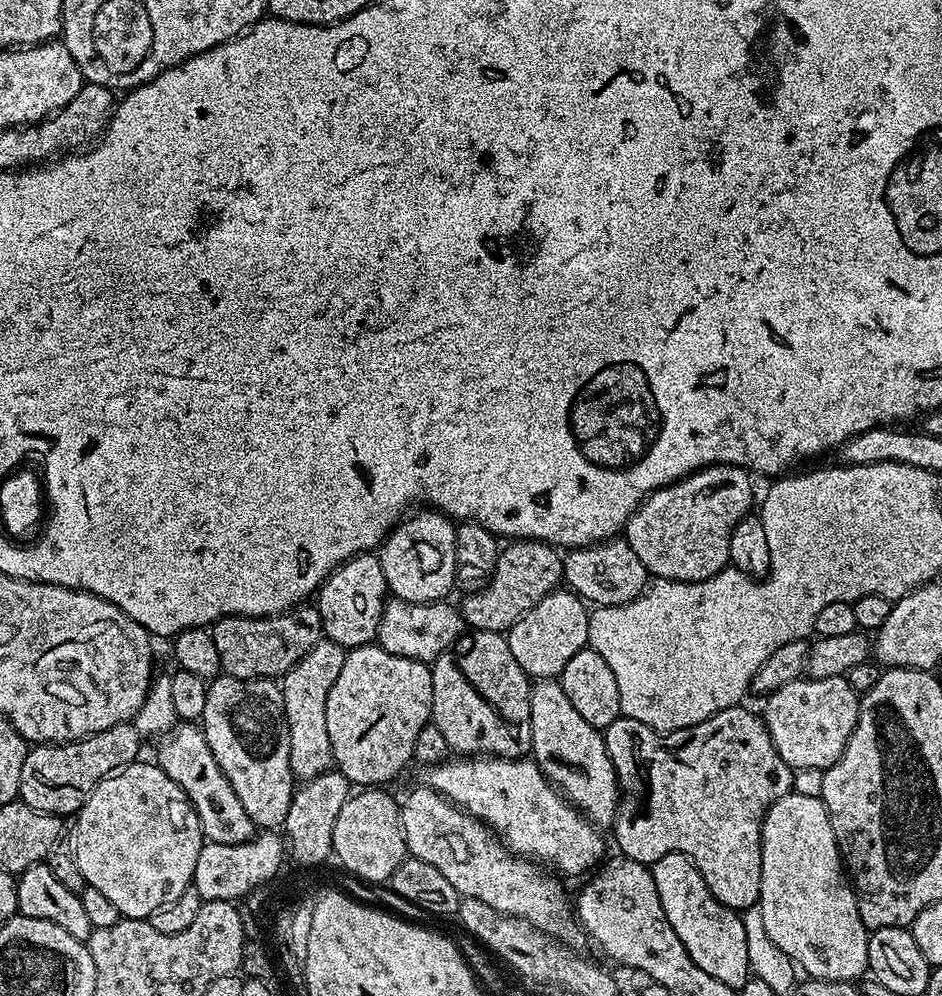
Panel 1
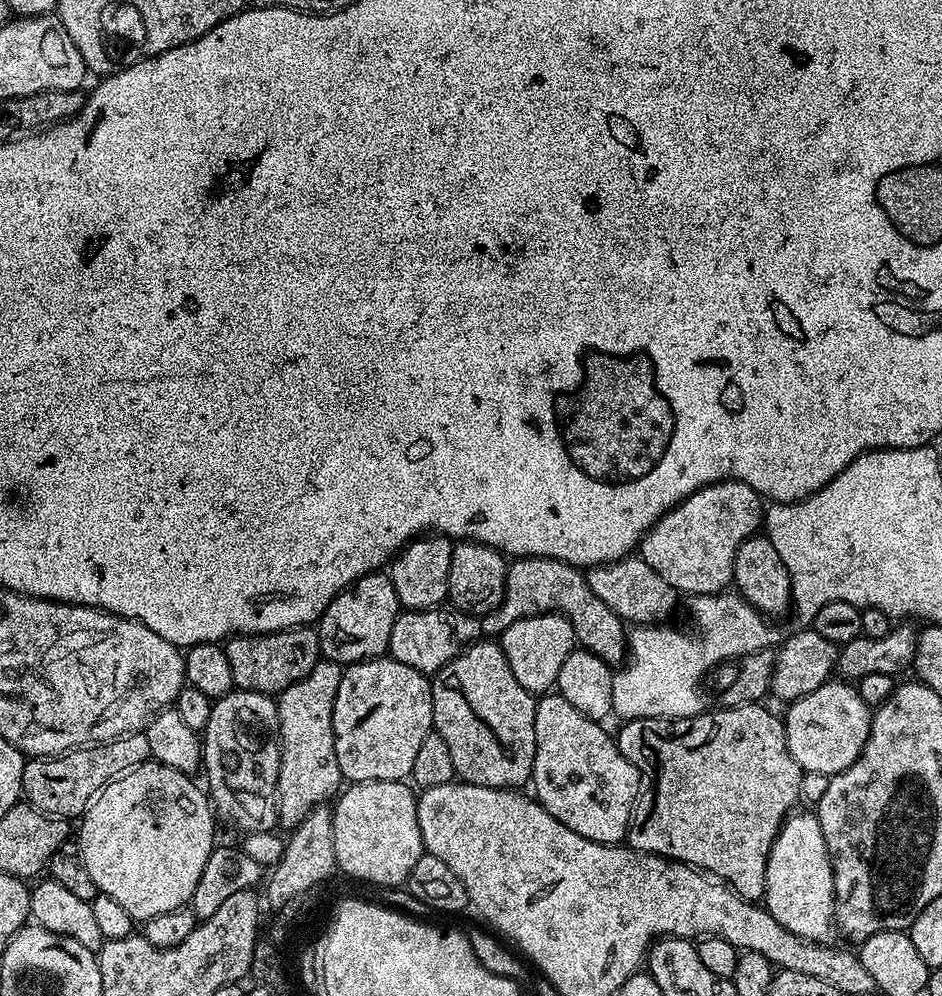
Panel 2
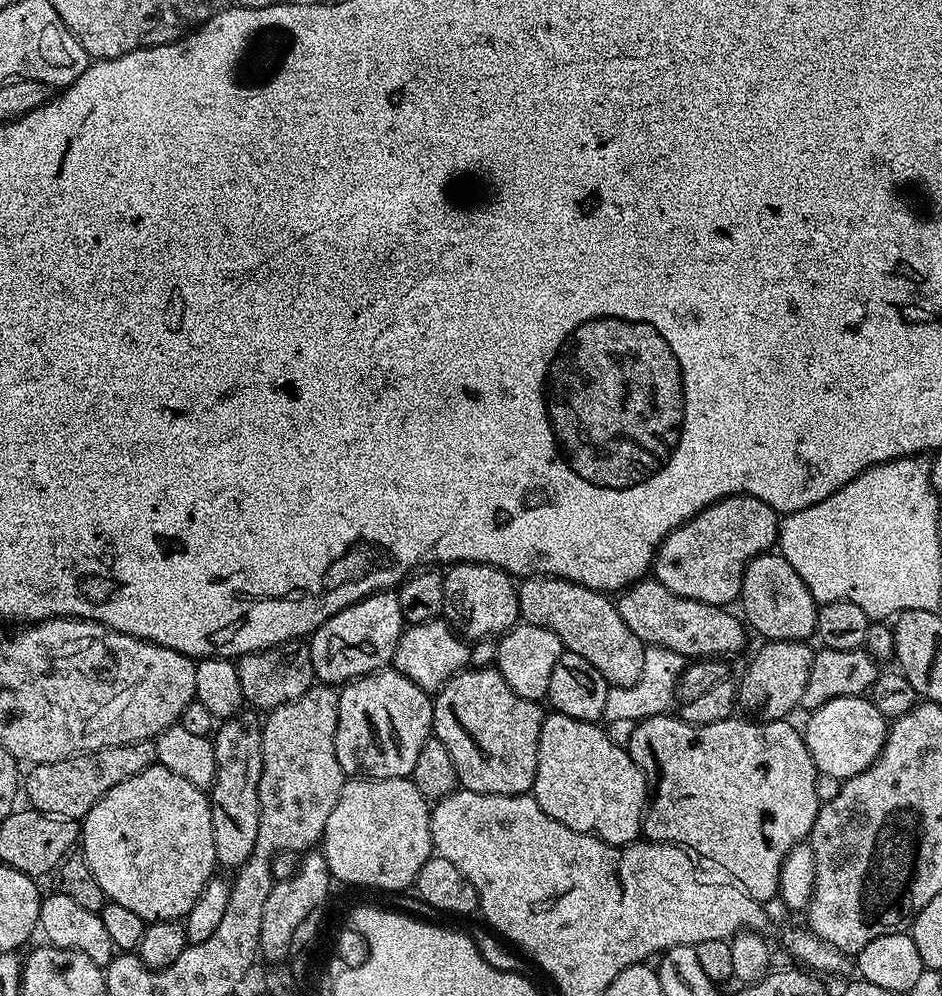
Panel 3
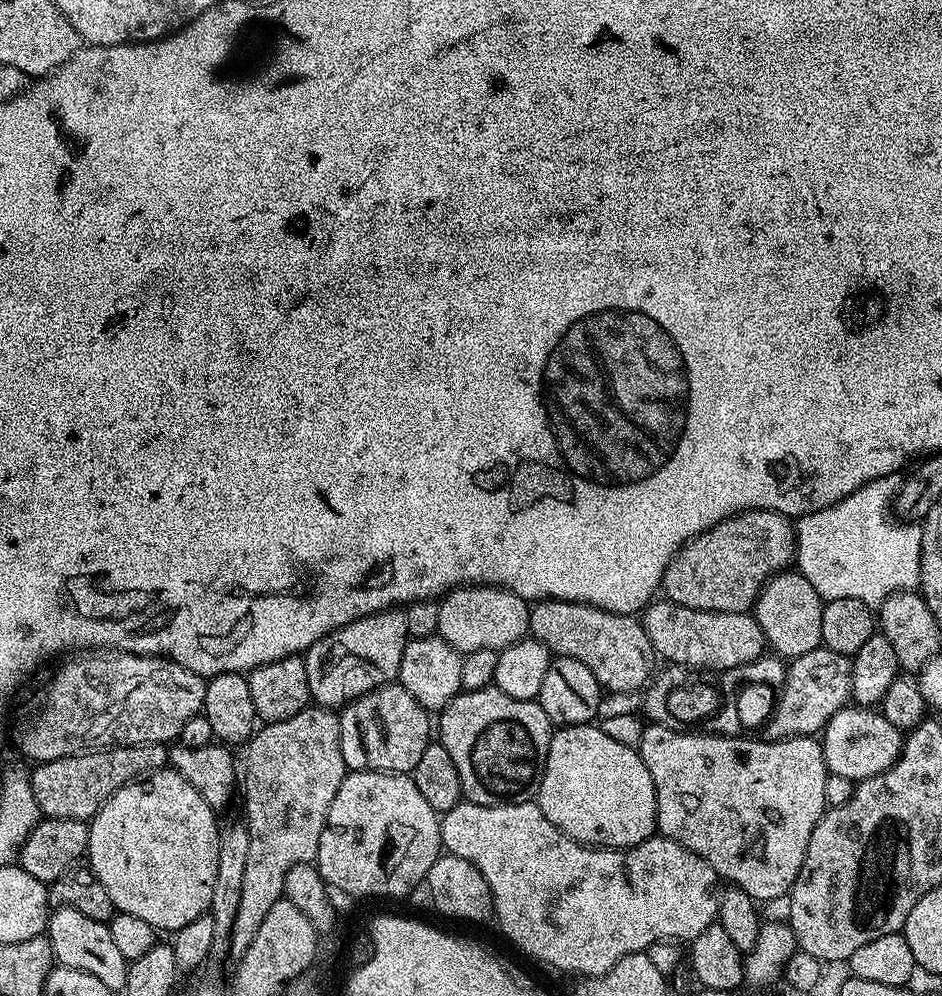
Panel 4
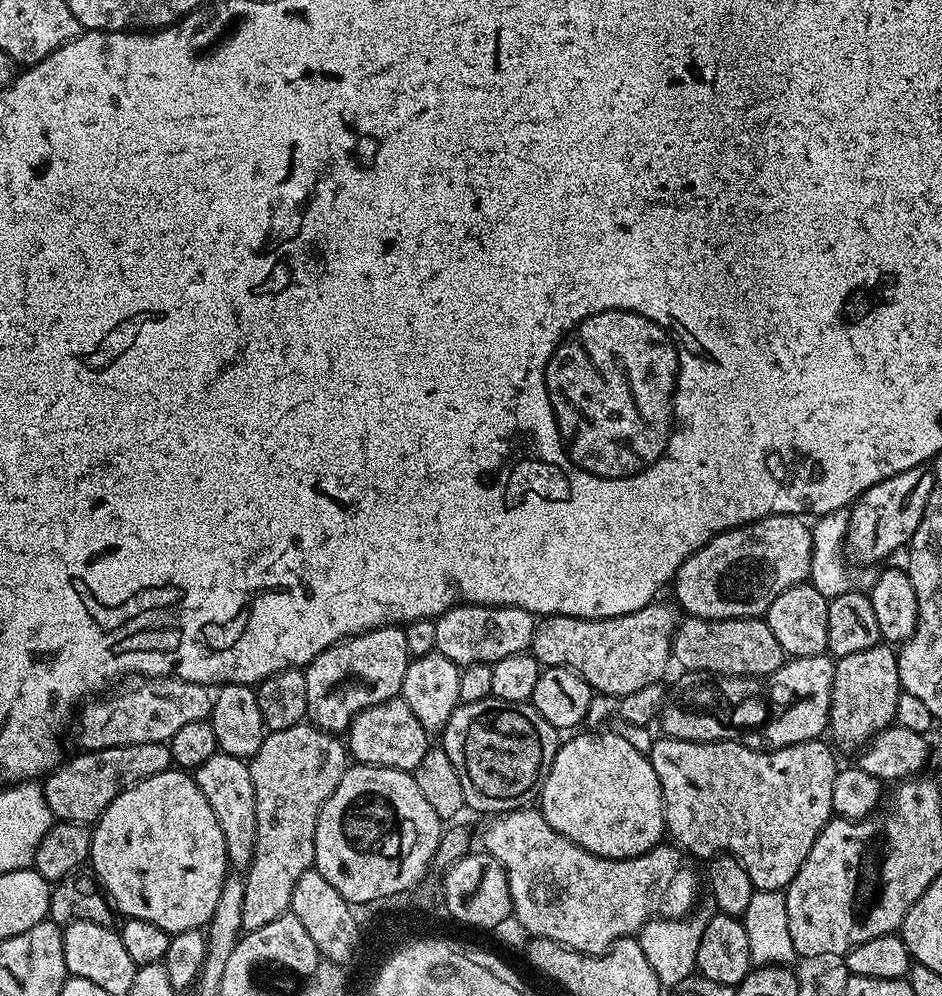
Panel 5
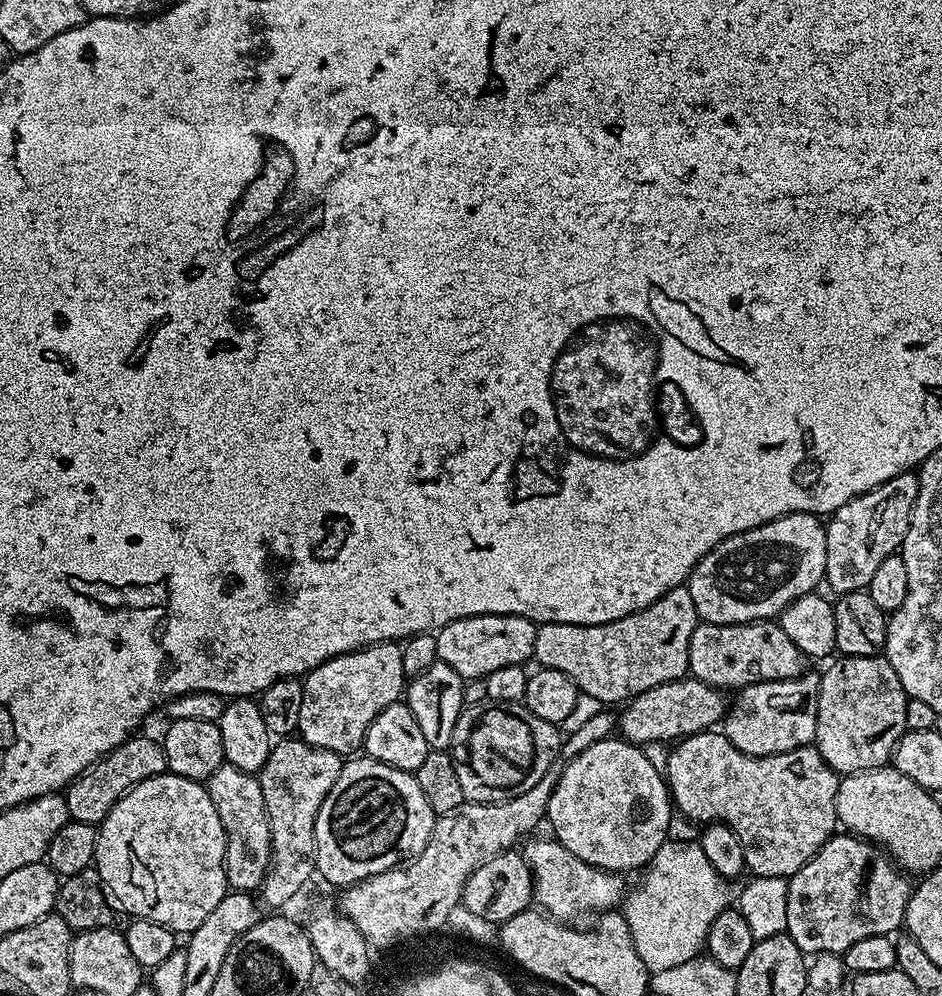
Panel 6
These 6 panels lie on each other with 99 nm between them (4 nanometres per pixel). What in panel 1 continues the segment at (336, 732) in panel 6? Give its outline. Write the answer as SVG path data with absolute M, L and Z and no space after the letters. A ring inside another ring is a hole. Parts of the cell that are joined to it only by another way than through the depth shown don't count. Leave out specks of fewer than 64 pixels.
M361 554L339 564L320 585L314 600L314 607L322 618L324 636L346 650L373 643L389 596L386 574L382 574L379 555Z

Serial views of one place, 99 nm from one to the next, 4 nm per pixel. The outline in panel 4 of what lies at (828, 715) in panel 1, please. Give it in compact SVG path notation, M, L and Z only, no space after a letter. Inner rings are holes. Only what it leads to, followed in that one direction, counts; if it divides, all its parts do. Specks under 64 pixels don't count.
M845 706L824 727L822 743L829 773L842 774L842 778L859 782L882 774L900 757L904 736L900 729L886 722L879 710L868 706Z

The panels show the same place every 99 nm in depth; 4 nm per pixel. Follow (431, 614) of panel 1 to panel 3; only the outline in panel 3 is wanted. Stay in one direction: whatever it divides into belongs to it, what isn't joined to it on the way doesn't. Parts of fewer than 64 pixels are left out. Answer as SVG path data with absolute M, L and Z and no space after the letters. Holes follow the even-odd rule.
M443 618L421 624L408 624L398 638L392 664L397 672L410 678L410 682L417 684L423 692L435 694L450 677L469 667L468 648L469 641L457 635Z

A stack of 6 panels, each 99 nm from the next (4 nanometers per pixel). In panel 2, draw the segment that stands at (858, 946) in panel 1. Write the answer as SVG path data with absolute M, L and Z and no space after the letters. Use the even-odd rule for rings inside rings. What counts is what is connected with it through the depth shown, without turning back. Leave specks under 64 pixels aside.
M811 811L799 812L785 820L770 850L762 904L774 919L790 930L790 934L798 934L798 938L812 940L815 944L826 944L838 932L834 923L836 891L832 856L818 818Z

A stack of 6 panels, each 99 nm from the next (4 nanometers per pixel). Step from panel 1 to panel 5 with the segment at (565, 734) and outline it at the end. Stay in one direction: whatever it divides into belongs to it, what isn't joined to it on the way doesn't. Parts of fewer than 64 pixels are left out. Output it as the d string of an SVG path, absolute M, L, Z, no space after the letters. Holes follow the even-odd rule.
M584 732L572 734L572 736L561 743L559 750L556 751L554 762L550 766L550 770L544 775L543 781L538 789L538 811L546 818L546 822L550 822L550 826L554 830L558 830L558 834L562 834L570 842L574 842L578 846L582 846L590 854L601 856L602 858L610 858L611 860L621 860L622 858L634 858L638 854L646 854L646 850L657 847L661 843L660 839L665 839L666 829L664 826L664 799L662 798L662 790L658 782L658 774L654 774L654 766L651 759L647 755L644 756L627 740L624 736L619 736L616 732Z

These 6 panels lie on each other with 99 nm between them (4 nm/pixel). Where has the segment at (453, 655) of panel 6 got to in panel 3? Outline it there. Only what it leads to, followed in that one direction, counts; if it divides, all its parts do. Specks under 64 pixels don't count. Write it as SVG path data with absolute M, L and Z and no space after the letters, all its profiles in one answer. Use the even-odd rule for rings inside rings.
M486 563L453 564L444 572L444 610L442 616L463 639L469 642L484 640L487 636L496 638L507 632L508 629L516 627L520 620L520 593L513 577L500 568Z

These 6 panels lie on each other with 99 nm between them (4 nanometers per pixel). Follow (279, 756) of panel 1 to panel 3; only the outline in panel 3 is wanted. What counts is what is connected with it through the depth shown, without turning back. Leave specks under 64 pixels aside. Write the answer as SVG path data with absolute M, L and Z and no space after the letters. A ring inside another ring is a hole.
M241 710L215 729L212 745L216 777L210 789L214 854L221 869L235 870L245 864L258 838L258 782L262 778L262 720L255 711Z

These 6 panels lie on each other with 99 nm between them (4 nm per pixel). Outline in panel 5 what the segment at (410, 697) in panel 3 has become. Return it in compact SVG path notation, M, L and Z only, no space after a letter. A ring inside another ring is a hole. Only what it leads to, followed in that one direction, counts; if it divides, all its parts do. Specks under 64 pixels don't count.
M402 698L387 700L359 712L346 733L346 747L351 759L358 764L373 764L399 772L415 773L422 754L430 747L430 733L414 718L414 710Z

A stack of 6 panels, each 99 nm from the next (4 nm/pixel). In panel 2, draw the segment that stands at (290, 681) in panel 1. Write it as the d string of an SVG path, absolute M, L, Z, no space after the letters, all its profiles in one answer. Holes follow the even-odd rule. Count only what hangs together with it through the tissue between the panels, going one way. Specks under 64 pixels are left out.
M321 659L320 663L314 666L314 670L310 670L310 674L306 674L306 678L294 682L294 686L290 686L286 691L279 693L276 700L278 726L280 727L280 765L278 766L278 786L276 787L276 818L281 825L285 824L285 829L297 828L302 822L302 818L306 818L306 814L327 805L341 791L342 777L338 766L338 754L334 754L334 726L332 723L334 722L334 694L338 694L338 682L342 682L343 673L344 668L341 665L334 663L333 660Z

